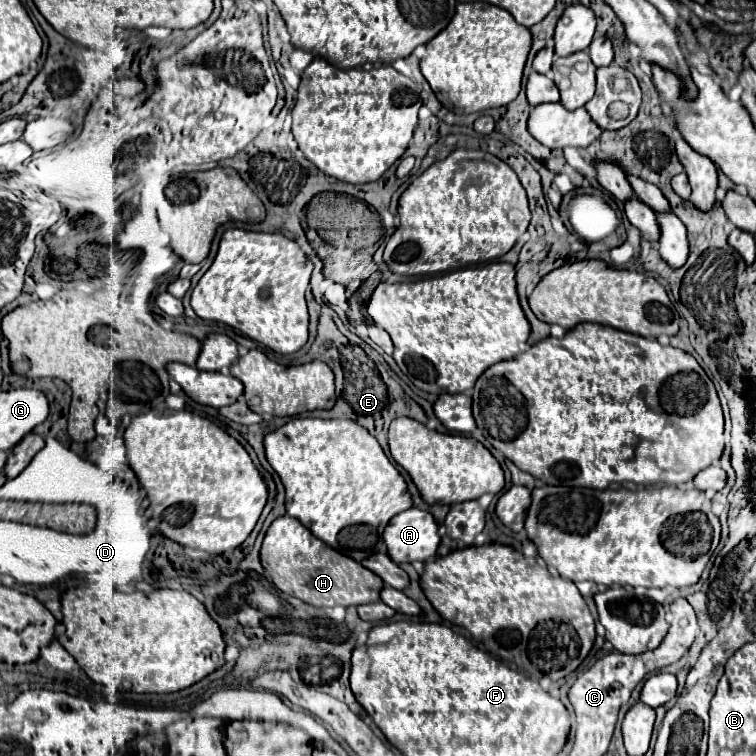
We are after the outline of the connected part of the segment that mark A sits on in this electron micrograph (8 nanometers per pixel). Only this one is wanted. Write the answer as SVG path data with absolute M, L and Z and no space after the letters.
M410 507L392 517L382 533L382 539L394 563L426 561L428 557L436 555L440 543L434 517L418 507Z

